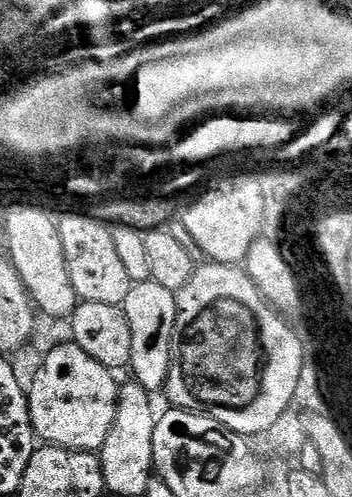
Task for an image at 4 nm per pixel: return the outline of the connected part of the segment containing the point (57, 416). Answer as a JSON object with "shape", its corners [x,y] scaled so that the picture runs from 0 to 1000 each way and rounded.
{"shape":[[[213,690],[159,694],[125,718],[114,744],[77,777],[85,843],[116,889],[179,903],[227,903],[239,911],[281,907],[324,859],[335,827],[341,775],[321,744],[256,722]]]}

